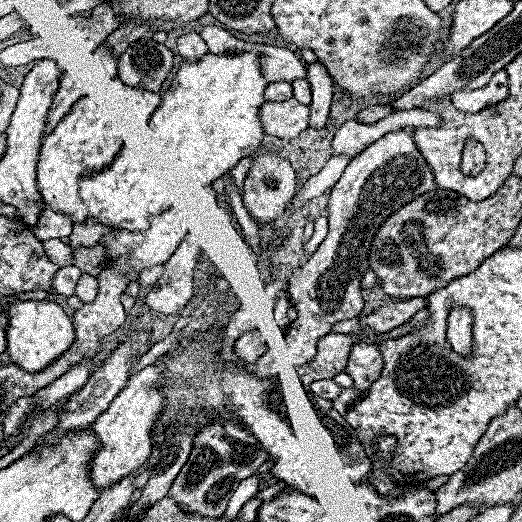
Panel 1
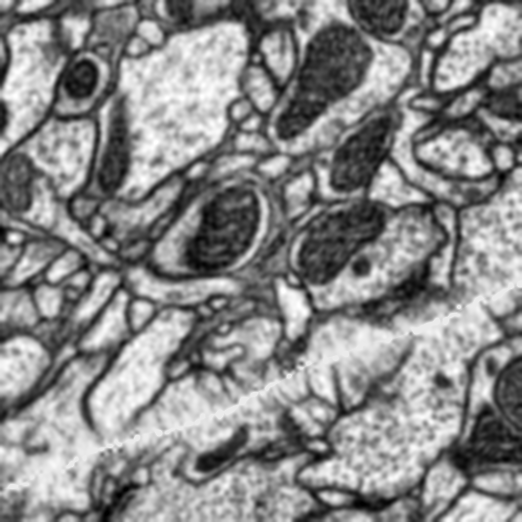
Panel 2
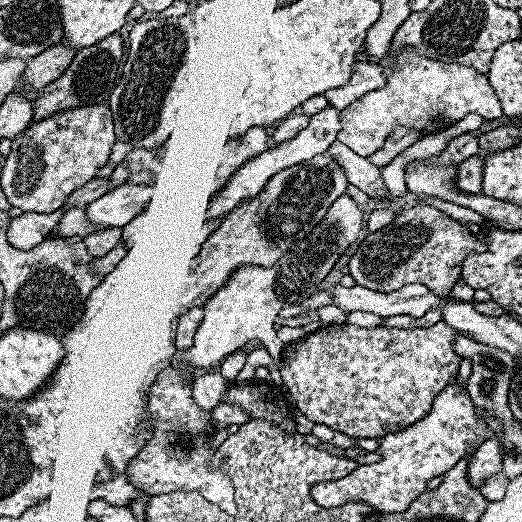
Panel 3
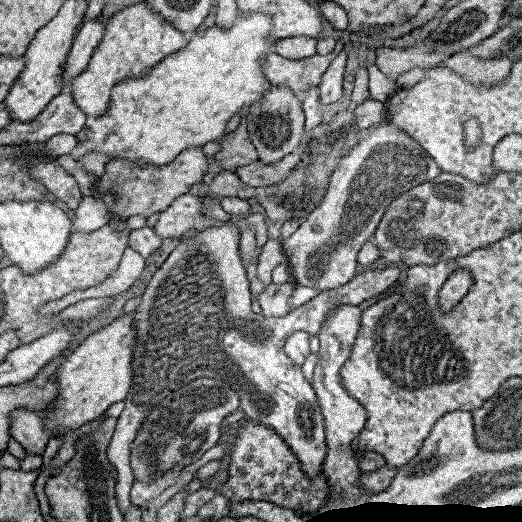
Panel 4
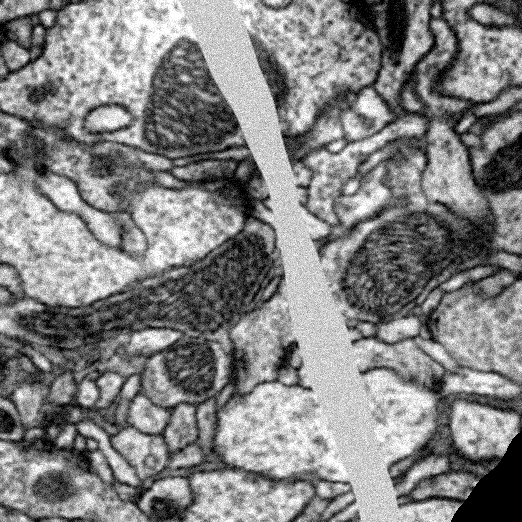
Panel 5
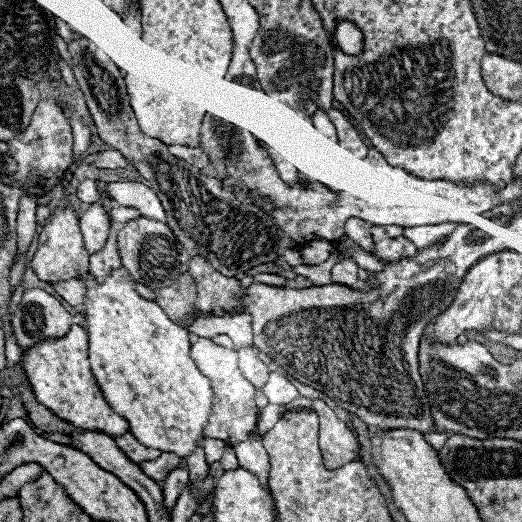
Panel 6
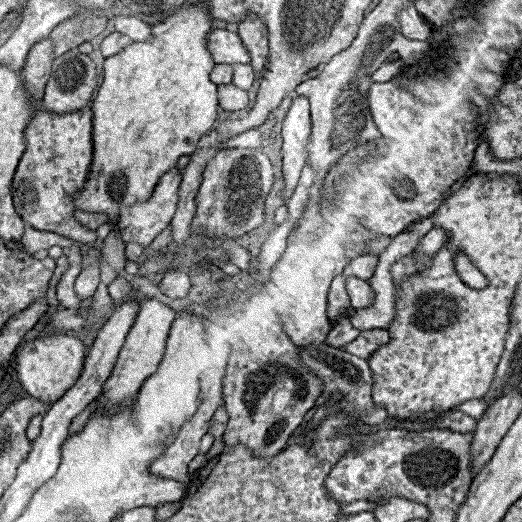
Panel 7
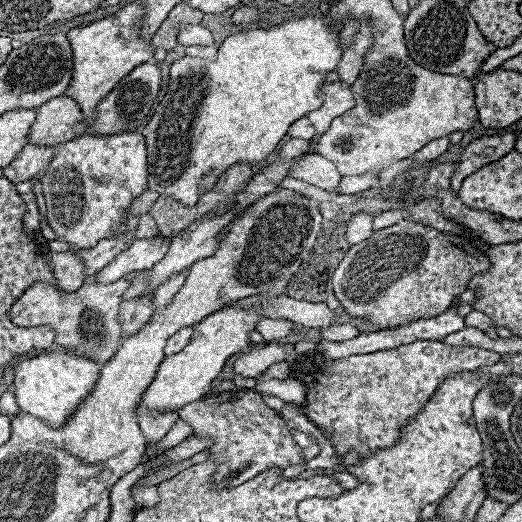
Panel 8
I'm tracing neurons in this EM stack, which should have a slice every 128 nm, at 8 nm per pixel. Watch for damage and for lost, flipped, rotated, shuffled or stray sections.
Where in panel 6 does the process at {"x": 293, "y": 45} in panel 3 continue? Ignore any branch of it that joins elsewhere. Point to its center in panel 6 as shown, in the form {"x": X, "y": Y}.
{"x": 142, "y": 360}

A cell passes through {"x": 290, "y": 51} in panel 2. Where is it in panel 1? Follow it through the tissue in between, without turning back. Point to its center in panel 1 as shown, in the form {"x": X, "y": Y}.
{"x": 321, "y": 85}

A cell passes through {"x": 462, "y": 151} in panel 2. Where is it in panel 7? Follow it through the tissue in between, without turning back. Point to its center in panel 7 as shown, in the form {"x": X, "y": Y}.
{"x": 496, "y": 61}

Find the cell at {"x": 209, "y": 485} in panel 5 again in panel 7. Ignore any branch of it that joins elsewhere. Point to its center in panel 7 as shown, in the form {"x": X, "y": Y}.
{"x": 54, "y": 166}

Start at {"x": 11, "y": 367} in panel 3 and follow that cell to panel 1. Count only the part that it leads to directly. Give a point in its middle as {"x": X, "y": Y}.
{"x": 38, "y": 330}

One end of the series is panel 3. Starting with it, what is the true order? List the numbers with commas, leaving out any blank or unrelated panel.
3, 8, 2, 7, 1, 4, 6, 5

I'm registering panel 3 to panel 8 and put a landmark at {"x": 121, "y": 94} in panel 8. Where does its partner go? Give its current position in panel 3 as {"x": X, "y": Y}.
{"x": 92, "y": 57}

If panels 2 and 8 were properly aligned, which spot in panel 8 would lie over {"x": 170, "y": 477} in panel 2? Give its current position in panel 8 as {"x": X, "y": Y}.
{"x": 178, "y": 497}

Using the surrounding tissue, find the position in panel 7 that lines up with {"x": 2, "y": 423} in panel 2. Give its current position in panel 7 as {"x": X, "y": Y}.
{"x": 74, "y": 437}

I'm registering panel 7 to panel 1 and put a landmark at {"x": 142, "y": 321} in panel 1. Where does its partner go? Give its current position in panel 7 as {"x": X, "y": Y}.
{"x": 146, "y": 309}

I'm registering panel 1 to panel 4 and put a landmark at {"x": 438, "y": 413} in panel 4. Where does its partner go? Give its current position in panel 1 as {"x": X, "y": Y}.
{"x": 473, "y": 425}

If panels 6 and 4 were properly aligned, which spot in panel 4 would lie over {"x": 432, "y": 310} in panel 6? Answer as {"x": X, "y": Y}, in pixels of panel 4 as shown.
{"x": 237, "y": 391}

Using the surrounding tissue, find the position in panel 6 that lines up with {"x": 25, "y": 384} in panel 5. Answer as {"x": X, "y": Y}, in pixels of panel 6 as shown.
{"x": 53, "y": 128}

